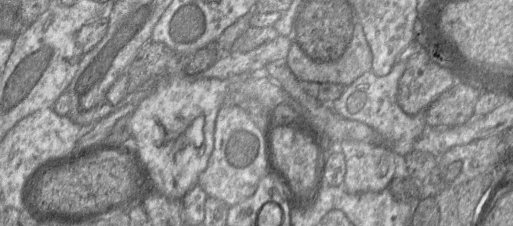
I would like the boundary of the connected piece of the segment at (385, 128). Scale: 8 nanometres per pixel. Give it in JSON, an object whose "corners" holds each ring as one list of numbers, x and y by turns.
{"corners":[[396,61,391,71,385,76,376,76,368,71,350,85,345,86,342,94,330,106,339,116,361,122,375,130,398,157,405,157,413,151,414,142,427,130,425,111,415,115,406,114,397,103,398,83,406,64]]}

